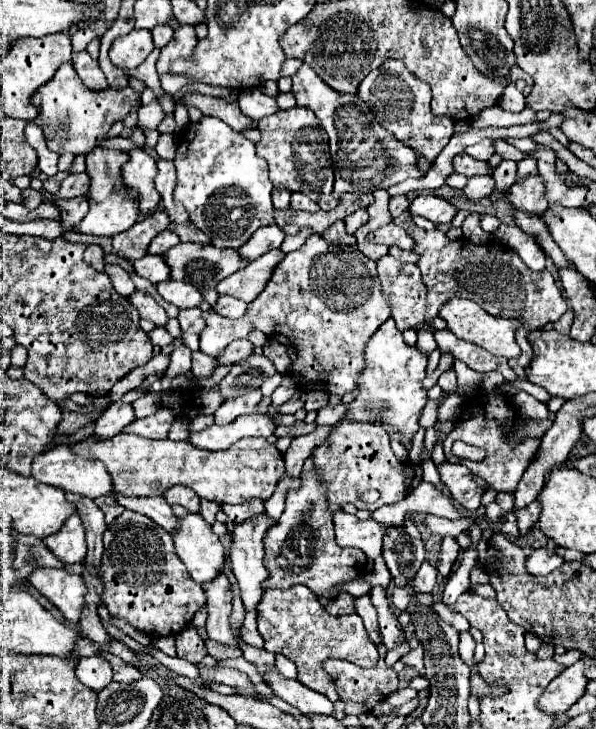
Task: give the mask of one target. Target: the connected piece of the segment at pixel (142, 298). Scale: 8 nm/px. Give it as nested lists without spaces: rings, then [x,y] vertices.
[[[136,289],[136,291],[128,297],[128,301],[138,309],[138,313],[140,313],[142,319],[154,321],[156,327],[164,327],[164,325],[166,325],[166,321],[168,321],[166,311],[158,305],[158,301],[156,301],[150,293]]]

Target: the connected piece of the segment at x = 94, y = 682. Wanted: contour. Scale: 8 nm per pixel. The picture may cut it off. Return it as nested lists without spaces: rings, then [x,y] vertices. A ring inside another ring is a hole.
[[[82,657],[78,661],[76,675],[84,685],[88,685],[92,691],[98,693],[112,681],[112,667],[104,657],[88,657],[88,659]]]

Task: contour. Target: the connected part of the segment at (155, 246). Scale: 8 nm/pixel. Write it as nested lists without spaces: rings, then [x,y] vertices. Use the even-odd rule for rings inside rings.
[[[166,229],[166,231],[162,231],[160,235],[156,235],[156,237],[150,241],[148,253],[152,253],[152,255],[154,255],[154,253],[156,253],[156,255],[160,255],[160,253],[166,253],[166,249],[174,247],[178,241],[180,241],[180,239],[178,239],[178,235]]]

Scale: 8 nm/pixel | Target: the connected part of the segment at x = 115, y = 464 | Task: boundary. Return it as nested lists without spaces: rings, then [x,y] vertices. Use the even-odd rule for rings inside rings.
[[[120,433],[110,439],[86,437],[70,447],[76,455],[94,457],[102,461],[112,475],[114,491],[128,497],[164,495],[174,485],[186,485],[198,493],[198,497],[218,503],[240,503],[248,499],[270,499],[276,483],[284,475],[284,461],[278,449],[262,437],[246,437],[224,451],[196,449],[188,441],[154,441],[140,435]]]

